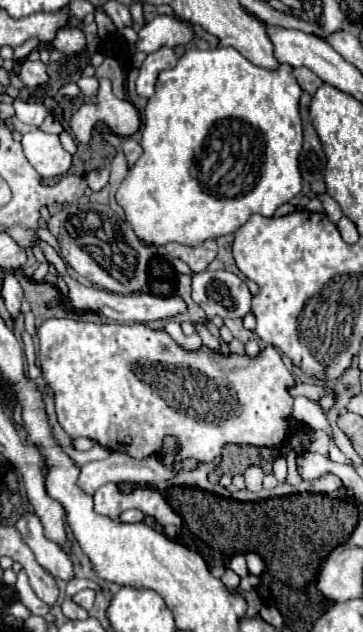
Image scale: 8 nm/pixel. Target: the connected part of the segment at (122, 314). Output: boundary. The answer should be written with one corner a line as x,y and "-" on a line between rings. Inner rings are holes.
40,241
40,247
46,255
46,259
56,265
58,273
66,279
70,291
66,295
66,305
74,311
98,311
98,313
104,313
108,319
112,321
120,321
120,323
148,323
148,321
156,321
156,319
168,319
168,317
176,317
180,313
186,313
186,303
182,297
178,295
172,295
172,297
158,297
158,295
152,295
152,293
132,293
132,295
116,295
116,293
108,293
108,291
100,291
96,287
84,287
80,285
78,281
74,281
68,271
66,271
66,263
58,257
58,253
44,241

